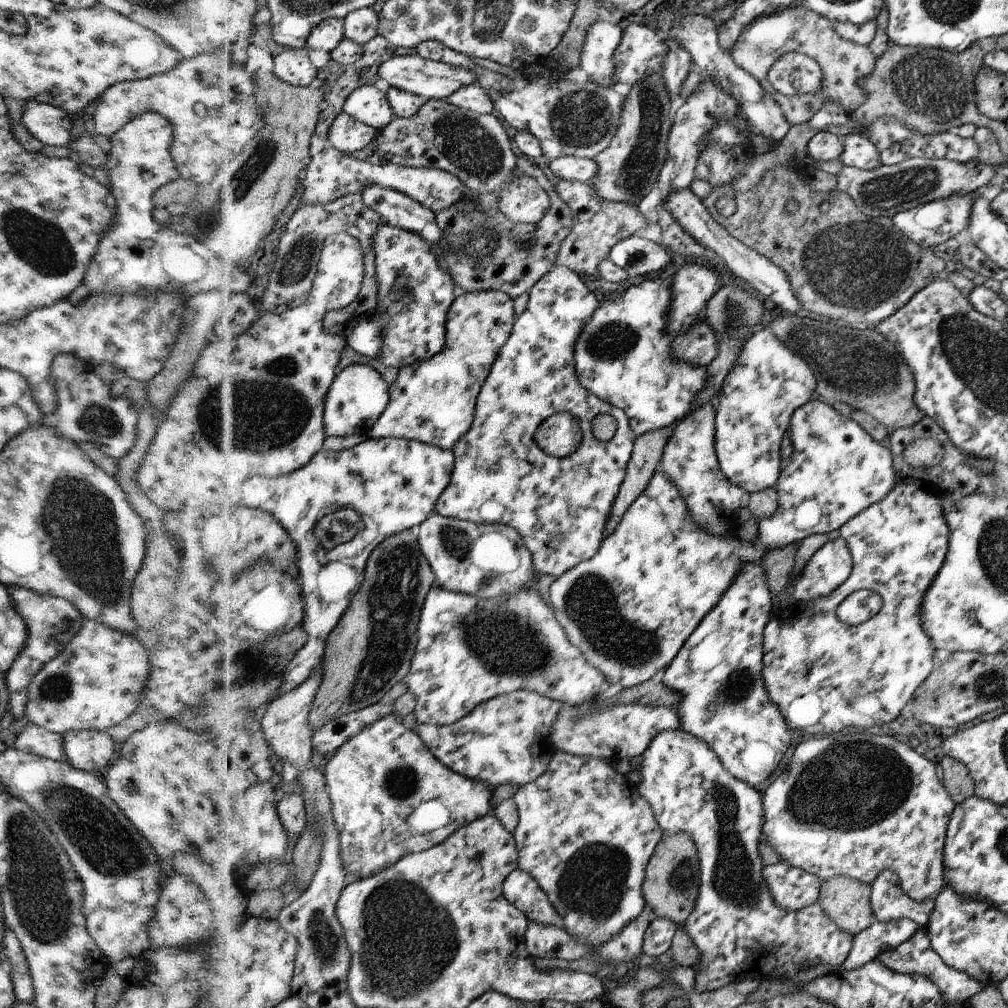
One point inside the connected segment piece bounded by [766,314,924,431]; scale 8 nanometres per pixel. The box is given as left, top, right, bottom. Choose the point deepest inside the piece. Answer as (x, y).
(859, 367)

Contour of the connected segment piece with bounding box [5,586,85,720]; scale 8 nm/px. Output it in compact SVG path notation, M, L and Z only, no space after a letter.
M9 586L10 604L25 620L27 626L27 639L22 652L16 657L13 665L6 672L6 682L9 690L7 710L14 720L22 718L25 714L25 706L28 702L28 687L42 668L46 666L63 648L78 634L85 618L68 600L53 597L47 594L37 593L35 590L19 586Z

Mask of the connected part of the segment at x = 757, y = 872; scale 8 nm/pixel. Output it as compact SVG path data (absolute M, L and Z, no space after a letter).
M682 728L662 731L642 756L642 780L637 787L653 805L663 834L688 833L699 850L702 868L700 894L688 922L682 924L690 940L701 952L693 966L694 992L720 991L730 983L741 983L752 978L762 982L772 980L774 975L778 979L780 972L784 977L792 977L800 970L818 964L840 968L854 948L854 936L843 931L818 901L797 911L787 911L773 899L763 875L765 866L762 865L758 850L765 824L764 798L758 789L731 774L705 740L692 736Z

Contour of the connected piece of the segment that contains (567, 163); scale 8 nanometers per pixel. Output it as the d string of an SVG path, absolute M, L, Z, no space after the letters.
M566 155L550 161L549 168L554 176L567 181L588 183L597 173L597 162L586 157Z

